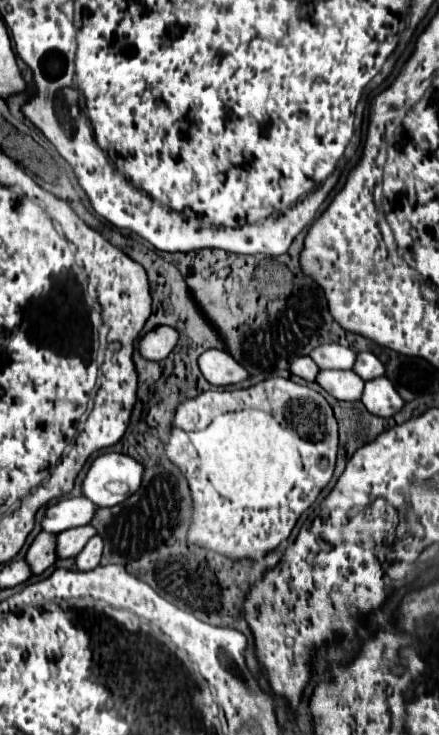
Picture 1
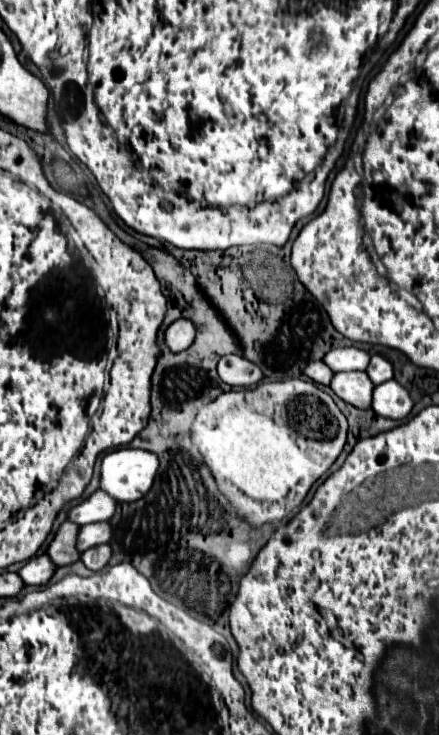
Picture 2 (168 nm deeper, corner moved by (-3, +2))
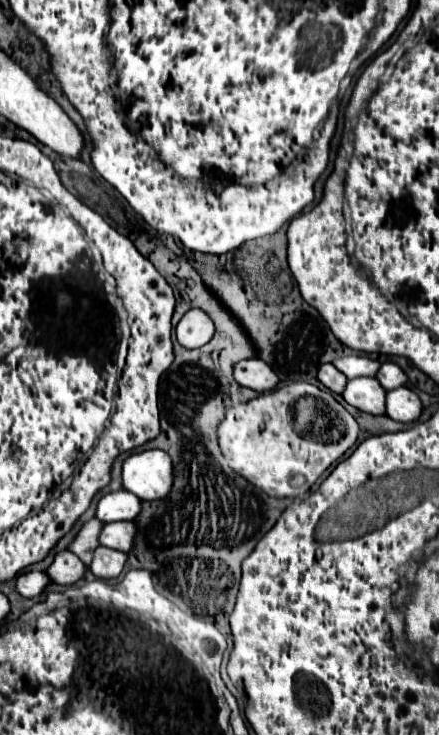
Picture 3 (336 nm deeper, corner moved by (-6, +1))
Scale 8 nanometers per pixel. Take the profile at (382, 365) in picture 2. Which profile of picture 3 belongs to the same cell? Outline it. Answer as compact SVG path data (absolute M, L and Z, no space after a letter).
M391 361L383 363L375 377L377 377L377 381L381 383L381 387L387 389L387 391L405 385L405 381L407 381L407 375L405 375L405 373L403 373L395 363L391 363Z

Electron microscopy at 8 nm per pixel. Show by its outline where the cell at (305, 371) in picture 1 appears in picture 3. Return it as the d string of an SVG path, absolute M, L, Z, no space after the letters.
M325 363L323 367L319 367L319 373L317 373L317 379L333 393L341 393L345 389L345 383L347 383L347 377L341 375L341 371L337 371L331 363Z

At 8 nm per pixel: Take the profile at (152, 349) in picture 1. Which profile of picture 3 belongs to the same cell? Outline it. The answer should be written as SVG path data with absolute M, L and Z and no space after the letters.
M201 309L187 311L175 327L175 335L177 335L179 345L183 345L187 349L203 347L205 343L211 341L213 333L215 333L213 321L207 315L203 315Z

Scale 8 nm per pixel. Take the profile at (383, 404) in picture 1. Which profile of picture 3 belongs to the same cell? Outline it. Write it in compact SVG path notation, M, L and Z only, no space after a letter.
M397 387L387 391L387 417L401 421L401 423L411 423L421 415L421 401L419 397L407 389L407 387Z

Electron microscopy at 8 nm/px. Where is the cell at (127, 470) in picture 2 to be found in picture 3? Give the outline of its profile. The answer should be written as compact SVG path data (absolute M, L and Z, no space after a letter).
M161 449L133 453L121 467L123 489L131 491L143 501L163 499L171 491L173 465L171 457Z

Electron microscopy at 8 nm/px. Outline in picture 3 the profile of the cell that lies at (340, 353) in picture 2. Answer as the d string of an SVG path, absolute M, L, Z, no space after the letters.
M347 355L347 357L339 357L333 361L333 365L347 377L375 377L377 369L379 369L379 361L369 359L365 355Z

